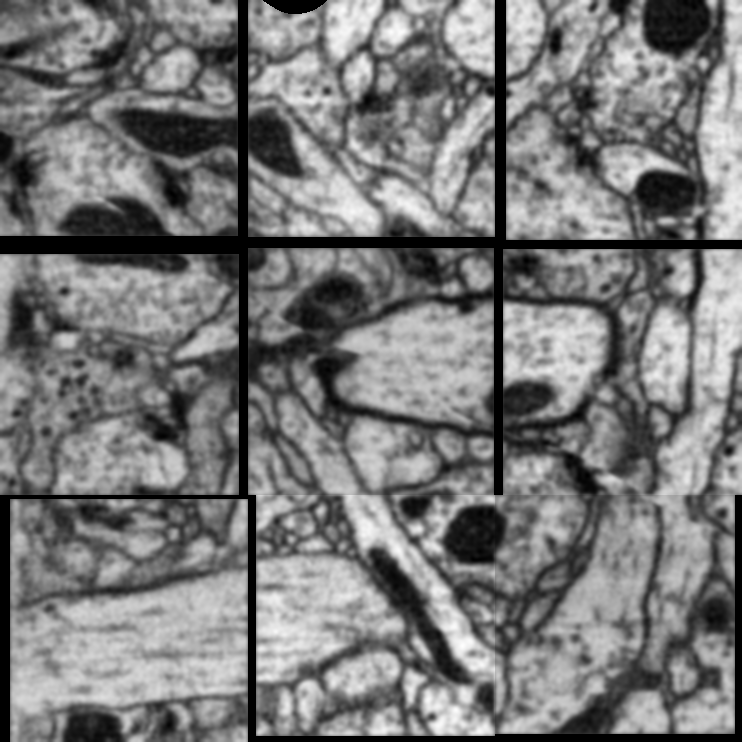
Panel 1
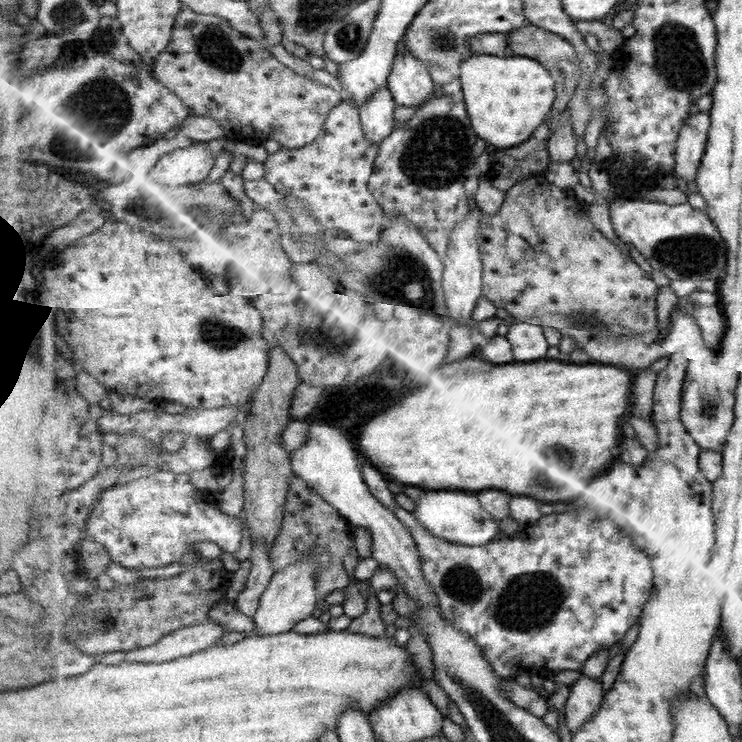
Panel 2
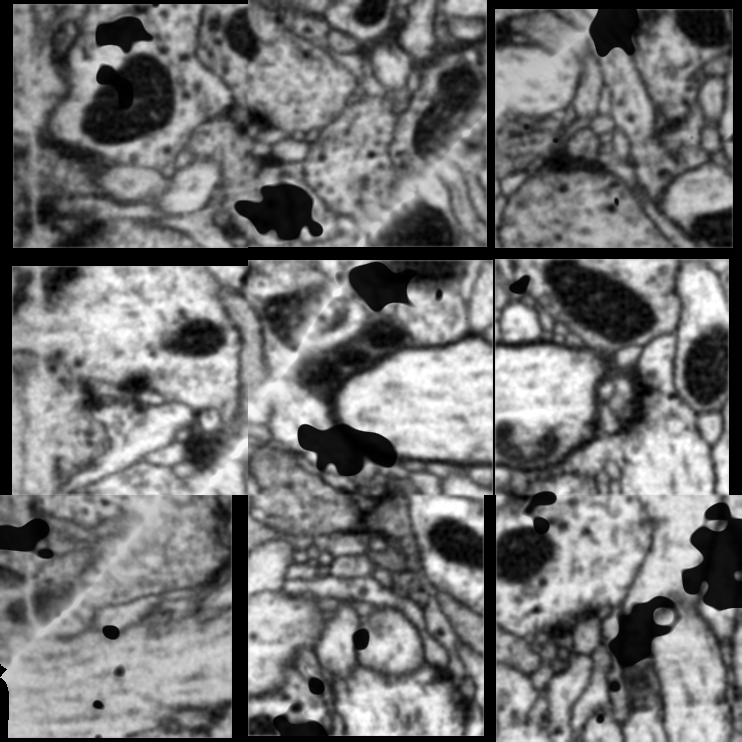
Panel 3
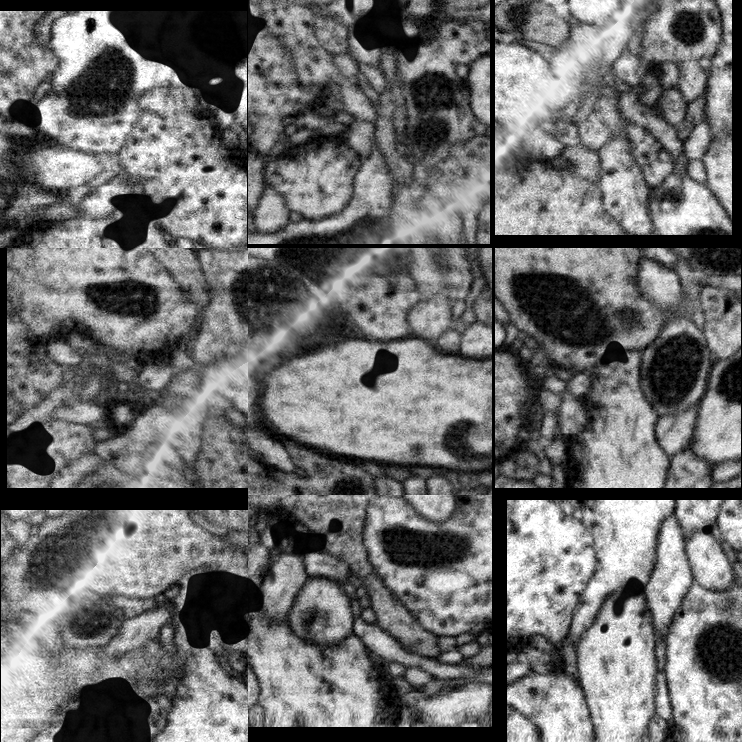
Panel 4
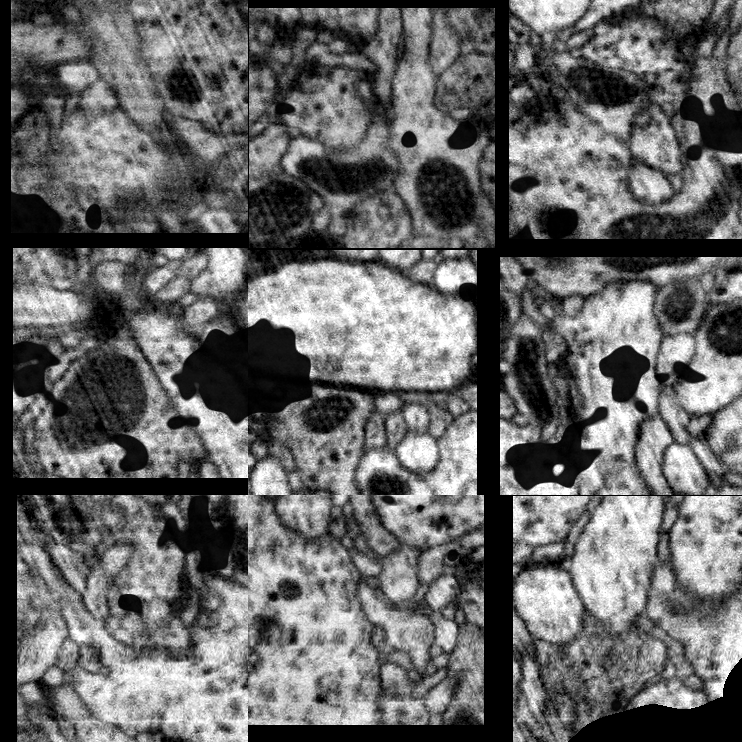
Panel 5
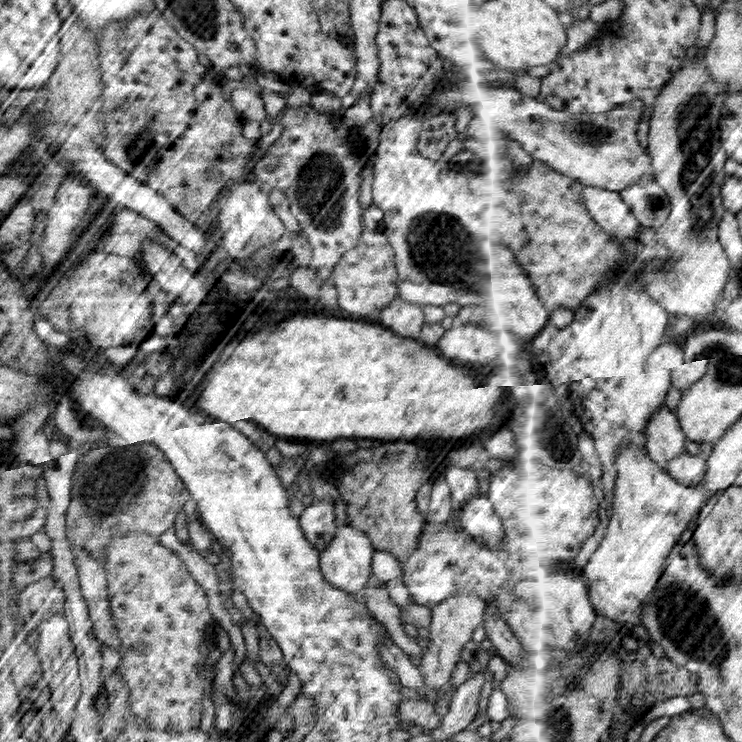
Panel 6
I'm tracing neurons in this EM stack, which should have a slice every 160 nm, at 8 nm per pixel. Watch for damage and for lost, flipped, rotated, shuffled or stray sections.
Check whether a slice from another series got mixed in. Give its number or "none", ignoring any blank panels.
none

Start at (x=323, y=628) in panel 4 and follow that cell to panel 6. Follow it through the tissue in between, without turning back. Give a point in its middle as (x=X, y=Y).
(x=347, y=564)

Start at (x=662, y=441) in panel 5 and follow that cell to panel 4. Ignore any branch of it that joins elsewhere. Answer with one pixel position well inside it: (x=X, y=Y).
(x=673, y=577)

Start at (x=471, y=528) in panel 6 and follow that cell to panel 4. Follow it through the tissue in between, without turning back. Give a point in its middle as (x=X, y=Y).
(x=437, y=503)

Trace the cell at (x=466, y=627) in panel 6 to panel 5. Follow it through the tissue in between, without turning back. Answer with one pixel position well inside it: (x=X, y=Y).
(x=400, y=573)

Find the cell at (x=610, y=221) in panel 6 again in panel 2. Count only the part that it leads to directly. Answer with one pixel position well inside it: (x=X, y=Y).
(x=709, y=404)

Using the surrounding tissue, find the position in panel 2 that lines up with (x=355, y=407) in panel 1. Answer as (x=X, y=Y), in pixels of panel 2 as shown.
(x=403, y=471)

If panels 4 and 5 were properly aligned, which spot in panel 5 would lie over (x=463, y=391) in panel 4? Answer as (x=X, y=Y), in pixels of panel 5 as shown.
(x=440, y=313)

